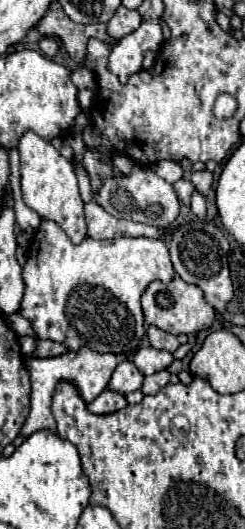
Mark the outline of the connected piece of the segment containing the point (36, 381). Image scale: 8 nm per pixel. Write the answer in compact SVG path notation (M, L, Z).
M81 347L79 351L67 351L65 355L59 355L59 357L51 357L51 359L29 359L27 361L27 369L29 369L29 375L31 375L31 413L21 429L21 435L27 437L39 429L49 429L49 431L55 431L55 419L51 415L51 399L53 399L53 389L59 381L67 379L71 383L77 385L81 397L91 403L109 383L111 379L111 373L113 369L129 359L131 355L107 355L107 353L97 353L97 351L91 351L89 347Z

